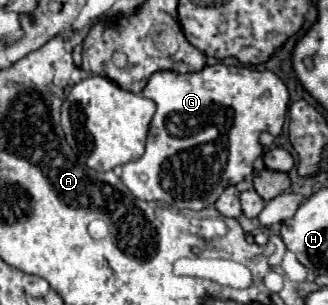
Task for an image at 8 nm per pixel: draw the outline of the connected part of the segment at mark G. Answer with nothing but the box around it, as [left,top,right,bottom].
[122,63,290,209]

